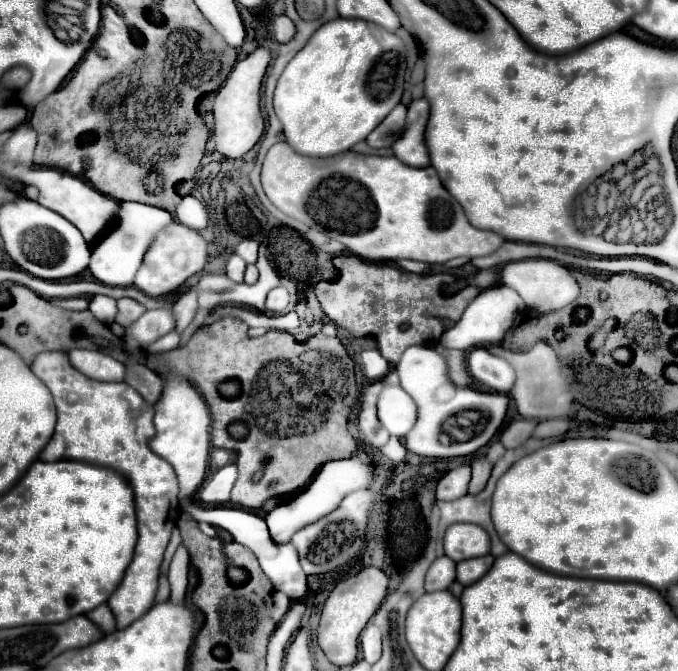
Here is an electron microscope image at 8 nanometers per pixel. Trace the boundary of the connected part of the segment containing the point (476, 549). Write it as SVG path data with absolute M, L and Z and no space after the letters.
M454 523L444 533L444 553L456 563L488 555L488 547L488 533L472 523Z

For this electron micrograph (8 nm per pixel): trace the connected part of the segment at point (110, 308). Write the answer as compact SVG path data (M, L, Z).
M96 295L90 299L90 307L92 315L102 321L102 323L112 323L114 315L116 315L116 301L112 297L104 297L104 295Z

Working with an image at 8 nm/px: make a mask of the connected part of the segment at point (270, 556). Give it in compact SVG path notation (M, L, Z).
M190 505L188 509L184 509L186 513L190 513L190 517L194 521L206 521L214 527L222 527L226 529L234 541L238 541L240 545L246 545L248 549L252 549L252 553L256 555L262 571L266 573L266 577L272 581L274 589L276 591L282 591L286 597L290 597L292 601L296 599L304 599L306 597L306 573L302 571L300 563L298 563L298 555L296 555L296 549L292 547L292 543L286 543L286 545L278 545L270 539L268 531L266 531L266 521L246 509L240 509L240 507L214 507L214 509L208 509L208 507L200 507L200 505Z

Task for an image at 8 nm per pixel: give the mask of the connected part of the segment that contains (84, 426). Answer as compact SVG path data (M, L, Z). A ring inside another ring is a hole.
M42 351L30 365L32 373L46 383L54 395L58 411L56 431L50 443L42 449L42 461L76 459L100 467L112 467L120 473L134 491L136 517L138 517L138 543L134 559L128 565L122 583L110 595L108 605L116 615L116 627L128 627L134 623L154 601L158 589L158 573L162 553L170 541L170 533L180 515L178 505L178 479L164 459L160 459L148 447L148 439L154 431L154 407L142 399L142 395L126 383L94 381L74 369L64 351Z

